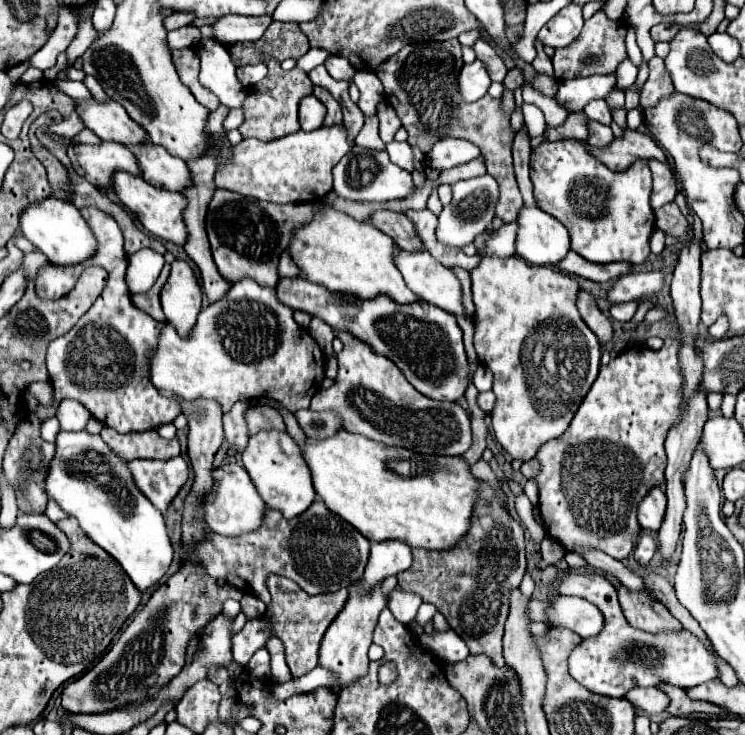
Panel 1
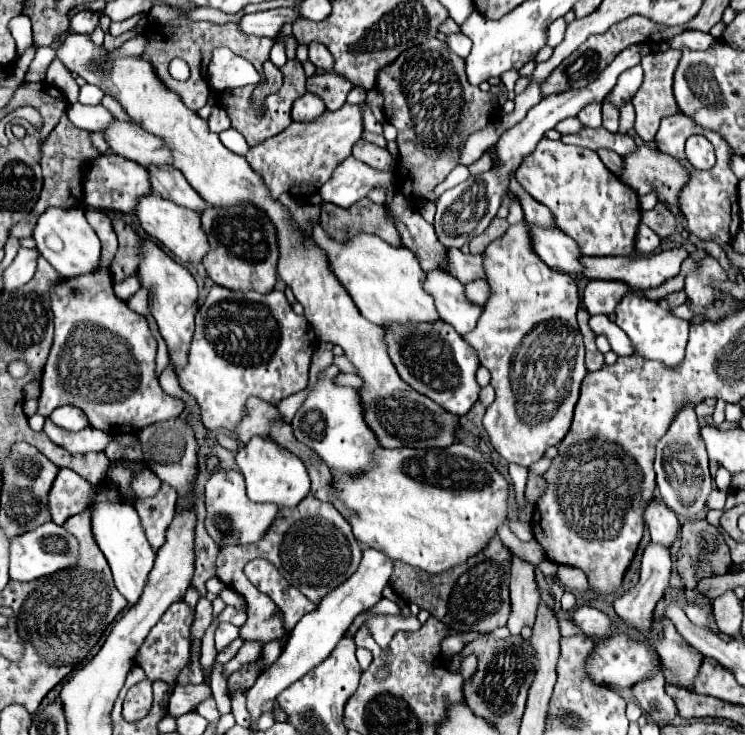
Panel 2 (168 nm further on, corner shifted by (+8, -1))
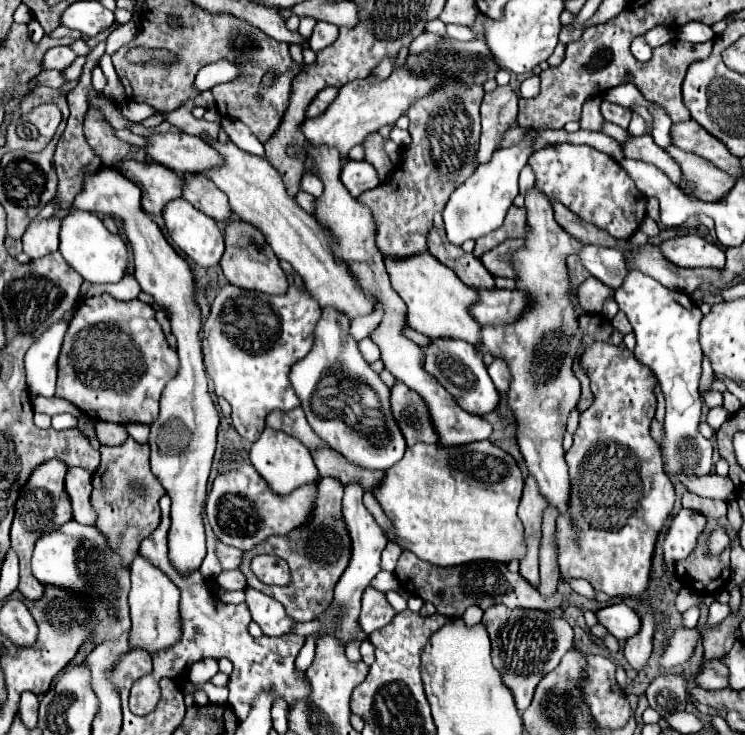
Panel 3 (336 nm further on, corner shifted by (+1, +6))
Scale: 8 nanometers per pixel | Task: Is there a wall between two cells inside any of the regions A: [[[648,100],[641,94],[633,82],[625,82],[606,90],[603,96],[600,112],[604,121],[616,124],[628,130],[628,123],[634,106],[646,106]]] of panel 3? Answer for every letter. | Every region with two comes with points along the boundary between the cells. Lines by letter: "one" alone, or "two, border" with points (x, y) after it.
A: two, border (603, 100), (616, 102), (629, 110)

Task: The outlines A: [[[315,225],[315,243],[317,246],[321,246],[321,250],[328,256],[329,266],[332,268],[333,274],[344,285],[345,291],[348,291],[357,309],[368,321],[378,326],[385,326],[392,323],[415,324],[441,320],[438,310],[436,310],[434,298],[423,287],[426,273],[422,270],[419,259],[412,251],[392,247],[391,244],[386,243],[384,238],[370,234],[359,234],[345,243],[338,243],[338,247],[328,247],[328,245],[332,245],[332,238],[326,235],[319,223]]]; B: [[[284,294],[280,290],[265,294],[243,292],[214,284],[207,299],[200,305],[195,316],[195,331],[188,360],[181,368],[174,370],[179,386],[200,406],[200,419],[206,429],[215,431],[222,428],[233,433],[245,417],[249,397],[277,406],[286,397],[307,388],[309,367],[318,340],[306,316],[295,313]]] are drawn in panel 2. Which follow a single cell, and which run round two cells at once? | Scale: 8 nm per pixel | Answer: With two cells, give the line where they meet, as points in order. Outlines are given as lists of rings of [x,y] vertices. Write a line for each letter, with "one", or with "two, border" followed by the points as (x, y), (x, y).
A: one
B: one

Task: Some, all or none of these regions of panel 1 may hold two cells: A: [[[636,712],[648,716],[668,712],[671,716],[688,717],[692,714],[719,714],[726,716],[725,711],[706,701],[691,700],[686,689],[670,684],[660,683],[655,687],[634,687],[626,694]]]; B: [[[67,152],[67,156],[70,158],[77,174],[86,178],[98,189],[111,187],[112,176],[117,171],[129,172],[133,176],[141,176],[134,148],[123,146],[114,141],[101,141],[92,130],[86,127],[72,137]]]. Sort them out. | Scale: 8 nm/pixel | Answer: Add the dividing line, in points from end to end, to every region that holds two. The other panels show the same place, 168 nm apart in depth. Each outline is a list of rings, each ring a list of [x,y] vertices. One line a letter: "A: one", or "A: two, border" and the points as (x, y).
A: two, border (654, 687), (660, 689), (667, 696), (666, 710)
B: two, border (101, 141), (98, 143), (70, 143)

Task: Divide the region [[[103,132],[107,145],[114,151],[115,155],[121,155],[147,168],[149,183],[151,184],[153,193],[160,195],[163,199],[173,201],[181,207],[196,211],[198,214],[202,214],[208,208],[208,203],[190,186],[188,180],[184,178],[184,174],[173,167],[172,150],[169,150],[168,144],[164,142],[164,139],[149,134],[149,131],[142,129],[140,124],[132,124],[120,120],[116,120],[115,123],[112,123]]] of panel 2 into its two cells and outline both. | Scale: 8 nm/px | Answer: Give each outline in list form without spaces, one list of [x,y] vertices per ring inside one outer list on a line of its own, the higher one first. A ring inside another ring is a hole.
[[[116,120],[103,132],[107,145],[115,155],[135,161],[144,168],[164,164],[173,166],[172,150],[169,150],[168,144],[164,139],[149,134],[140,124]]]
[[[164,164],[147,167],[147,170],[153,193],[160,195],[163,199],[173,201],[181,207],[196,211],[198,214],[202,214],[208,208],[208,203],[190,186],[188,180],[184,178],[184,174],[178,169]]]

